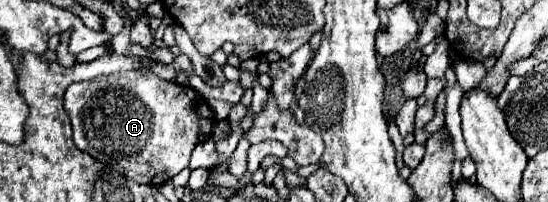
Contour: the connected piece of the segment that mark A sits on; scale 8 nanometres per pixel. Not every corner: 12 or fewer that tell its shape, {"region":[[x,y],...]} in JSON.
{"region":[[141,71],[71,83],[73,141],[161,185],[217,123],[195,89]]}

